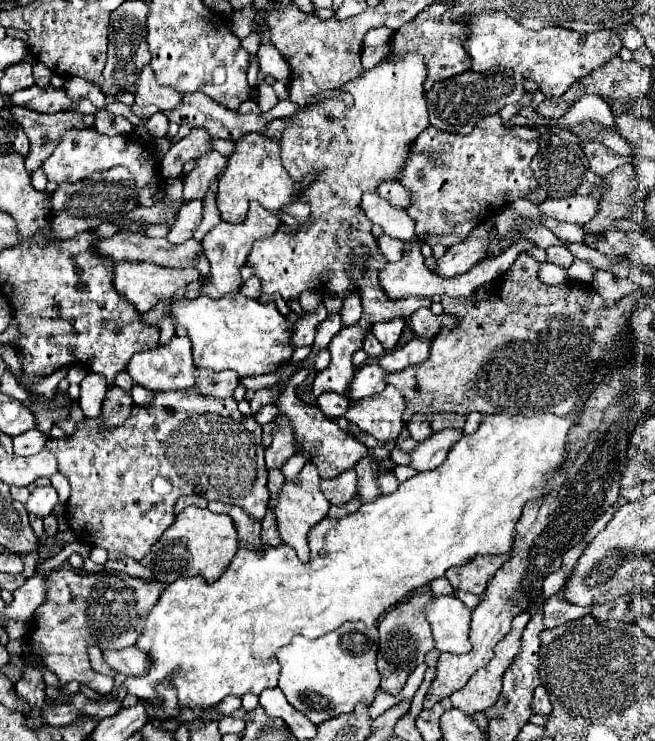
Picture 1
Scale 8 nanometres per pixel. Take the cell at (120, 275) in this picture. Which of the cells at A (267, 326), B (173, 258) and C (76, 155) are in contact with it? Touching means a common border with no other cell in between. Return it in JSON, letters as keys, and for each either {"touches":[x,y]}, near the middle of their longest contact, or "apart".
{"A":{"touches":[156,305]},"B":{"touches":[160,265]},"C":"apart"}

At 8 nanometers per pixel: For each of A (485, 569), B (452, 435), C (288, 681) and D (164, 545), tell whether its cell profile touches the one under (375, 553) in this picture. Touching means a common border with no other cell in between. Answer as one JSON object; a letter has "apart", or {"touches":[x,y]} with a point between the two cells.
{"A":{"touches":[473,558]},"B":{"touches":[443,460]},"C":{"touches":[333,630]},"D":{"touches":[227,564]}}

